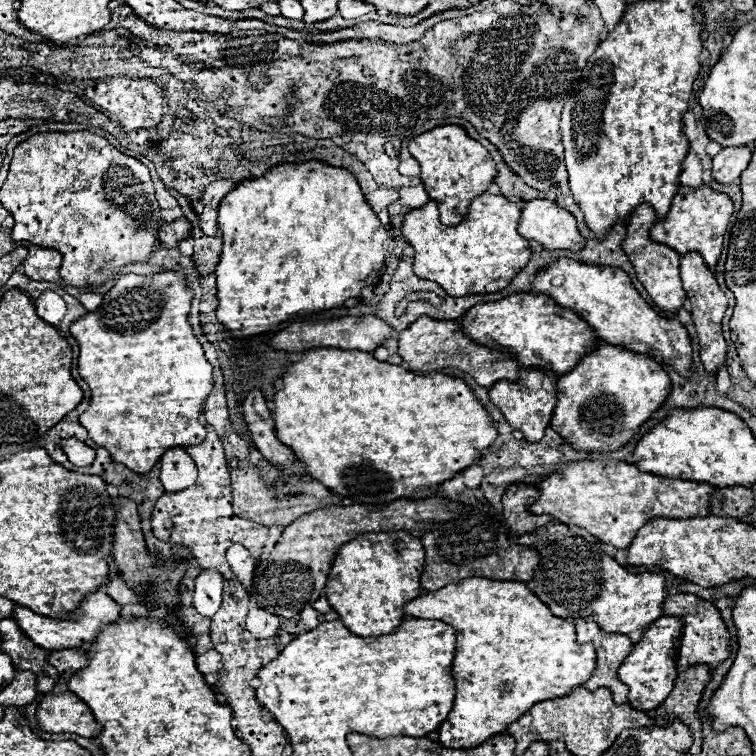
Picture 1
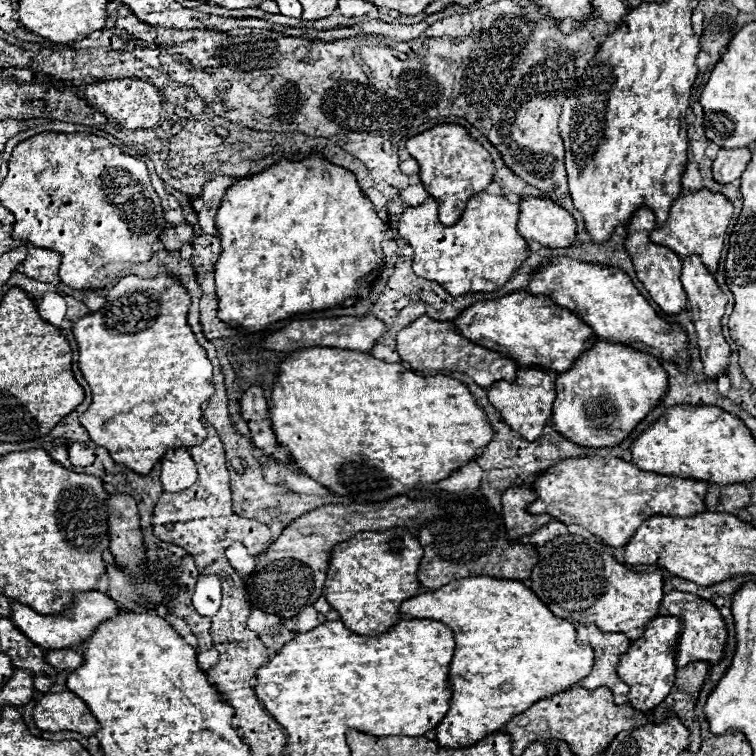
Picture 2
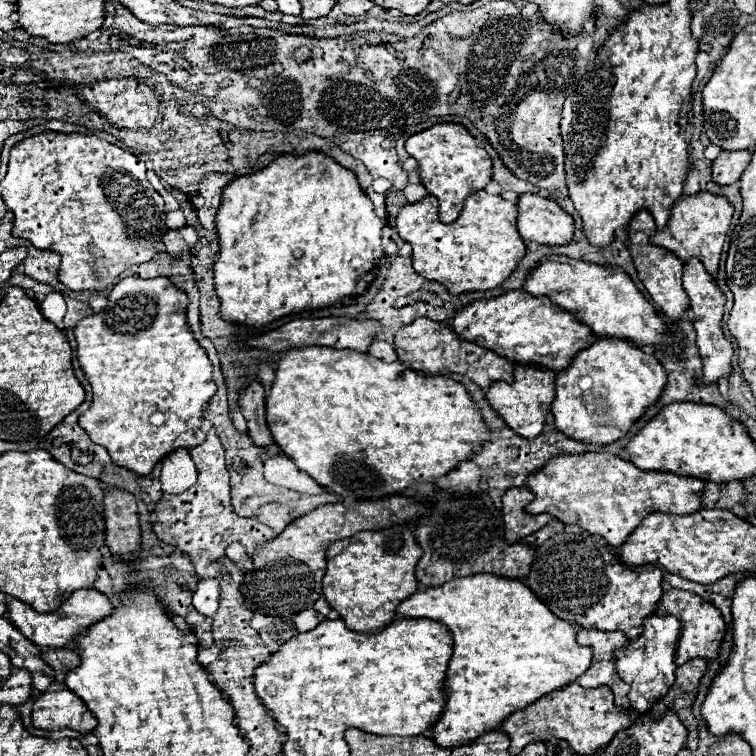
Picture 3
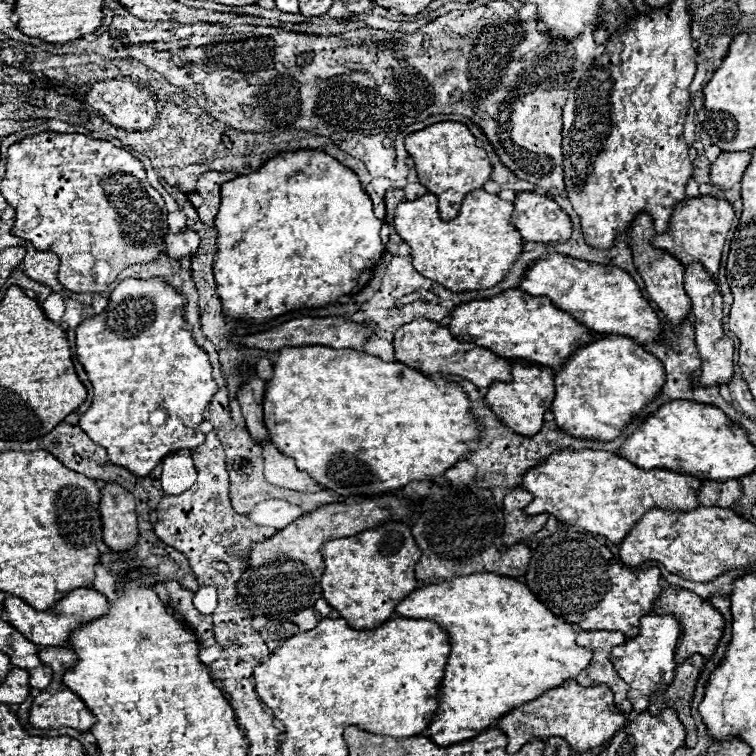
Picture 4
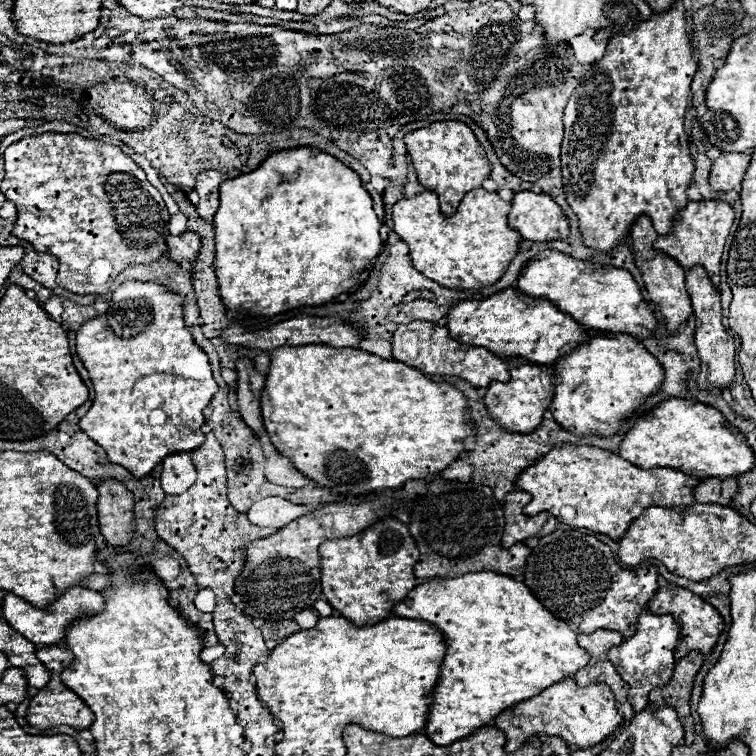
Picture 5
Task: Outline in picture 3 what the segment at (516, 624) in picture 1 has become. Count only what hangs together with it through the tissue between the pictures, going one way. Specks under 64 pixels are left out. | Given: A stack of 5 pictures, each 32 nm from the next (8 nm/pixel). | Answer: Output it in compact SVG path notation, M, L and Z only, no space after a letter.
M474 574L444 582L442 586L432 586L420 592L414 592L404 602L398 604L396 612L404 618L430 618L444 624L454 640L454 652L446 670L446 704L440 718L432 724L434 742L442 748L460 746L476 740L484 732L496 730L502 720L512 712L526 708L532 700L564 688L564 684L578 680L590 662L592 650L588 646L576 644L576 630L566 620L560 620L536 596L528 586L518 580L500 578L494 574Z

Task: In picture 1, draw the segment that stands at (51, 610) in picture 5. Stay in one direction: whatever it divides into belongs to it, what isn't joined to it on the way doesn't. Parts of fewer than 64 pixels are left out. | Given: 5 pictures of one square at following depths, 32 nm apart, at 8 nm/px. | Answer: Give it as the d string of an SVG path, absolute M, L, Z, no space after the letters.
M94 592L94 594L86 594L80 600L78 608L68 614L68 618L40 616L40 614L34 614L32 610L24 608L24 606L16 606L14 608L14 620L22 628L22 632L34 644L38 644L40 648L44 648L44 650L64 650L64 648L80 648L82 644L88 644L90 640L94 640L104 624L110 624L110 620L120 618L120 610L122 610L122 606L118 602L114 602L108 594Z

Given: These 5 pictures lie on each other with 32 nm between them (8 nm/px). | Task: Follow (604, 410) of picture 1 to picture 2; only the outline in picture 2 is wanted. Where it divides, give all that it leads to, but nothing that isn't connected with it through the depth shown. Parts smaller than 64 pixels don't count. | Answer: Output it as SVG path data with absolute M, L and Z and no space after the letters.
M596 342L580 354L574 366L556 378L552 422L556 432L588 446L616 446L658 404L668 388L668 376L656 356L638 352L622 342Z

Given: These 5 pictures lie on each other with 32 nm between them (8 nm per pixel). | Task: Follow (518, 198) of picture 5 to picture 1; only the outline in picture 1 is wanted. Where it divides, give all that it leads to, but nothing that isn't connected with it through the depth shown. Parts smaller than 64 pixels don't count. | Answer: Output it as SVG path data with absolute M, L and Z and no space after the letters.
M524 200L518 232L552 250L576 250L584 244L576 218L550 200Z

